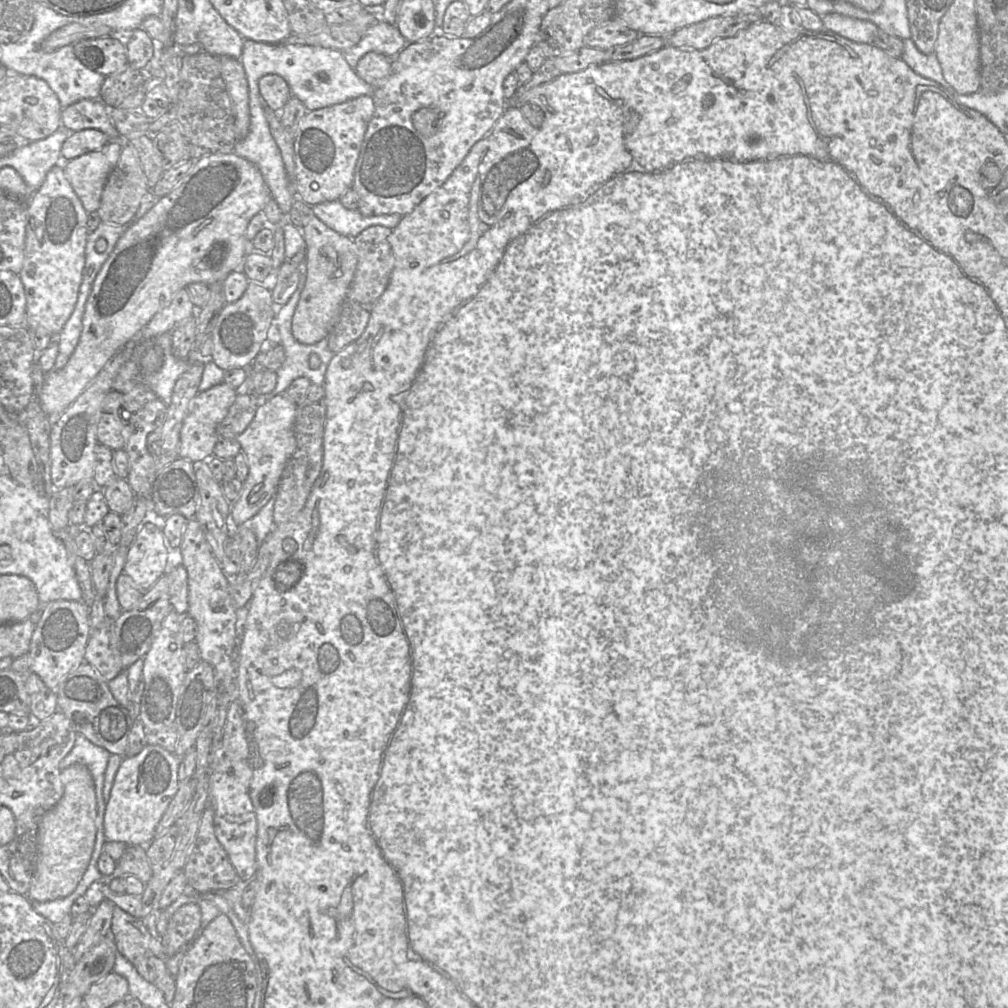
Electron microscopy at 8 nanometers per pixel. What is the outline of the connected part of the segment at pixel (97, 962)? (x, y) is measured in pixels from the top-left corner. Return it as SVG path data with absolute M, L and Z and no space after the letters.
M108 933L98 945L76 963L69 975L64 965L60 982L61 998L64 996L84 997L93 984L113 971L117 954L113 934Z

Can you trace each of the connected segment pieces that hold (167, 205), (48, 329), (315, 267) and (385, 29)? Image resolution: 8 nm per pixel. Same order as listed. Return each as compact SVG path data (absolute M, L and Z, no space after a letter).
M234 152L199 158L174 190L156 198L154 206L122 234L96 275L85 304L80 338L68 362L63 368L44 374L38 399L50 419L57 419L115 354L134 341L149 320L170 304L179 290L194 282L208 286L222 282L229 273L238 270L251 252L251 242L245 238L246 228L270 199L271 192L259 168Z
M59 165L52 167L27 203L24 261L19 273L26 297L26 327L52 337L71 316L85 265L88 213Z
M310 215L310 221L301 231L306 244L306 282L292 318L292 334L299 343L312 345L327 338L338 321L342 305L354 278L357 255L353 238L330 229L315 215Z
M382 19L370 27L355 46L344 52L344 57L354 69L368 52L377 52L394 58L407 44L396 25L391 25Z

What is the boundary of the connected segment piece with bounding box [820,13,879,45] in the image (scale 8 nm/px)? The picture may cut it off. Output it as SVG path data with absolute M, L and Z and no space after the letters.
M836 13L820 16L826 30L856 43L871 44L878 35L879 28L869 22Z

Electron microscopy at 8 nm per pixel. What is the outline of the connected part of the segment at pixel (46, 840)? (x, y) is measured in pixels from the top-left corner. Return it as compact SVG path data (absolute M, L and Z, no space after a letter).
M75 763L60 772L64 794L40 820L37 858L26 896L30 901L47 902L69 896L82 879L92 856L97 827L97 801L89 769Z

